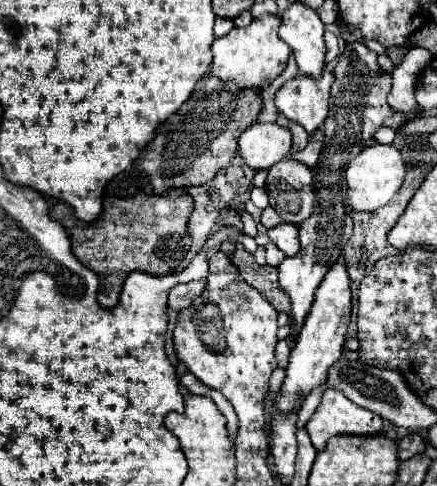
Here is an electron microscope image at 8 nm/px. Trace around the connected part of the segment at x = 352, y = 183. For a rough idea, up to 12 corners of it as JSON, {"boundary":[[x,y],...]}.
{"boundary":[[373,144],[347,168],[349,206],[373,212],[401,188],[405,160]]}

